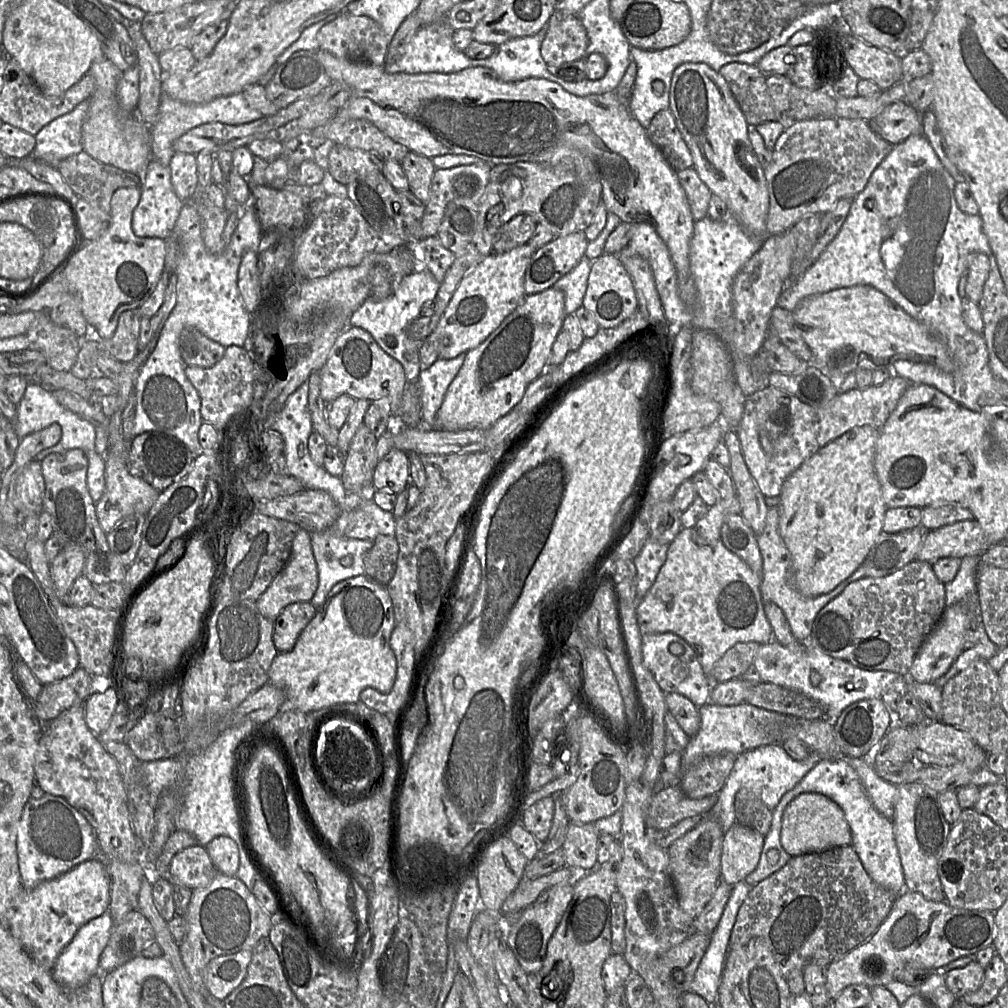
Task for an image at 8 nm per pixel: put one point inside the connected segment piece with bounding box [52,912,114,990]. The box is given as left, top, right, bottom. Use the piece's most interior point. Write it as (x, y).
(79, 961)

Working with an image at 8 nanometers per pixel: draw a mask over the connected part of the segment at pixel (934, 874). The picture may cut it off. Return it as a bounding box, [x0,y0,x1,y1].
[892,782,951,902]

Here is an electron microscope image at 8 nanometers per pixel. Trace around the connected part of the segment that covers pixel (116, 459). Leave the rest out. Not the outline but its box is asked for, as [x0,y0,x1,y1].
[95,448,160,533]

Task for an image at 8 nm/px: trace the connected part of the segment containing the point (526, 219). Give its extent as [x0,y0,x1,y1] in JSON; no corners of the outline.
[493,214,537,254]

